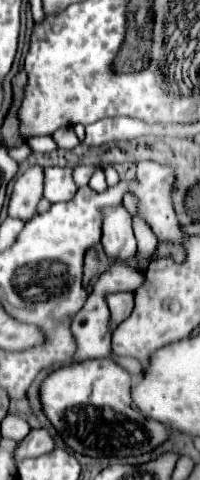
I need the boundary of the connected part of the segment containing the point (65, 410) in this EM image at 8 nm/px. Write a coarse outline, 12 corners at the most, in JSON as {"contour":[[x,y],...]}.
{"contour":[[114,359],[48,375],[44,413],[88,457],[136,457],[172,429]]}

